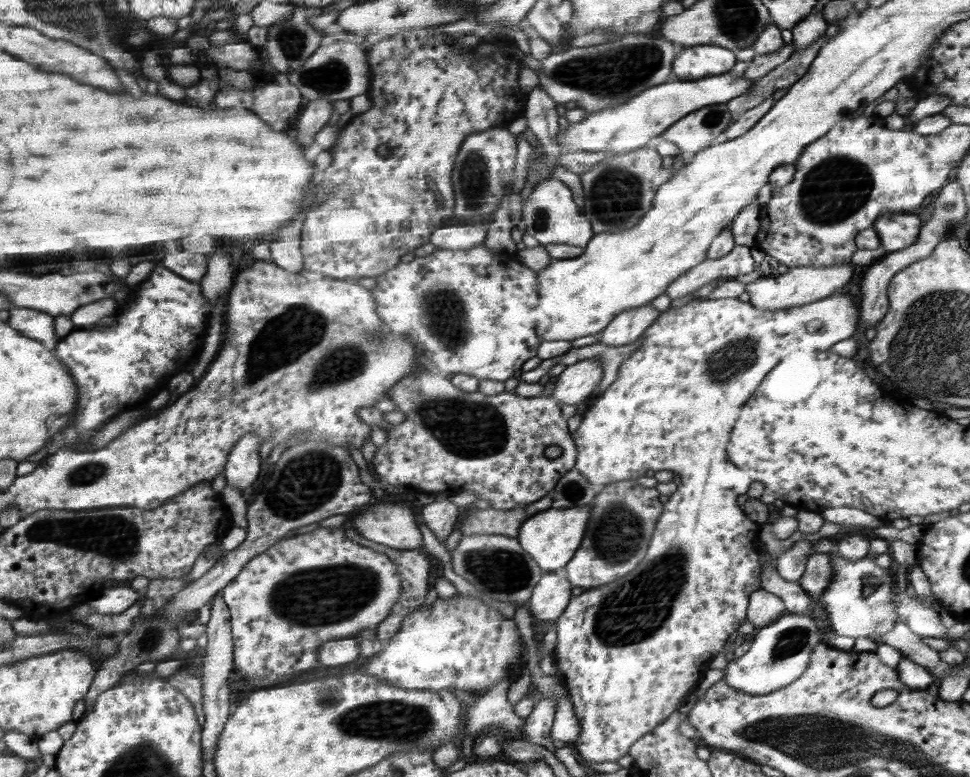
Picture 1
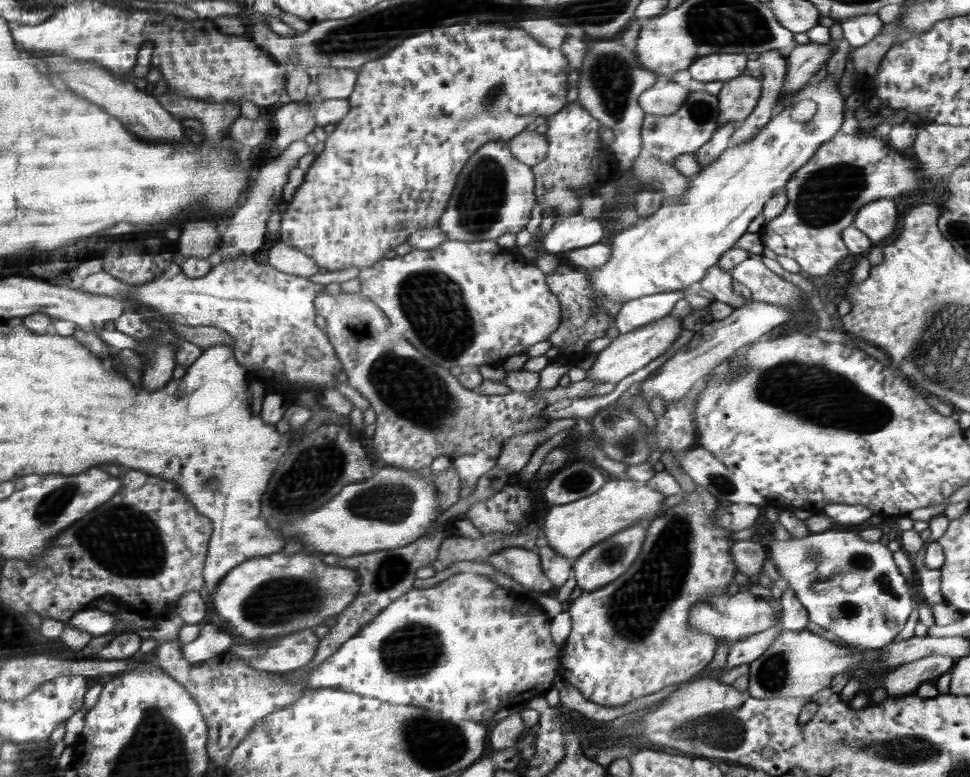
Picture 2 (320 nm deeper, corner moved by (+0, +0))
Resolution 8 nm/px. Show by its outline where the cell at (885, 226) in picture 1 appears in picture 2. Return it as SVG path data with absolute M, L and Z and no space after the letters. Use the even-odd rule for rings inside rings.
M891 198L878 199L868 203L857 212L853 225L870 238L870 241L880 242L890 236L898 226L896 204Z

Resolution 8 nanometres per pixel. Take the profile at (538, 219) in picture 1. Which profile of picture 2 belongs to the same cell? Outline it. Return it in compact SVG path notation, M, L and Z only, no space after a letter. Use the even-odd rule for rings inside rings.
M582 212L556 220L550 232L544 236L544 250L561 254L568 250L600 243L604 236L604 225L596 218L588 218Z

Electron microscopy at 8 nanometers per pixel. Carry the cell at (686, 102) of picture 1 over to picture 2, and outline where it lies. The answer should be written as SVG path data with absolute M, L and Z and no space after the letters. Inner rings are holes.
M662 81L654 84L639 97L645 114L668 116L690 98L690 89L678 83Z

